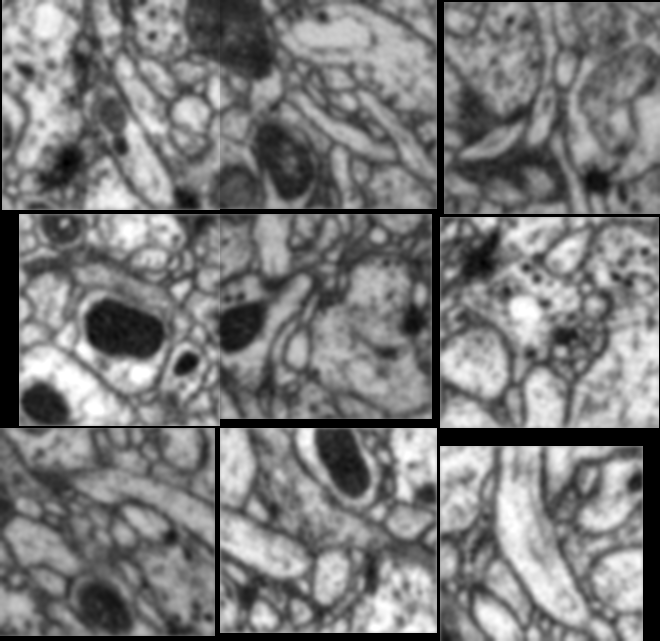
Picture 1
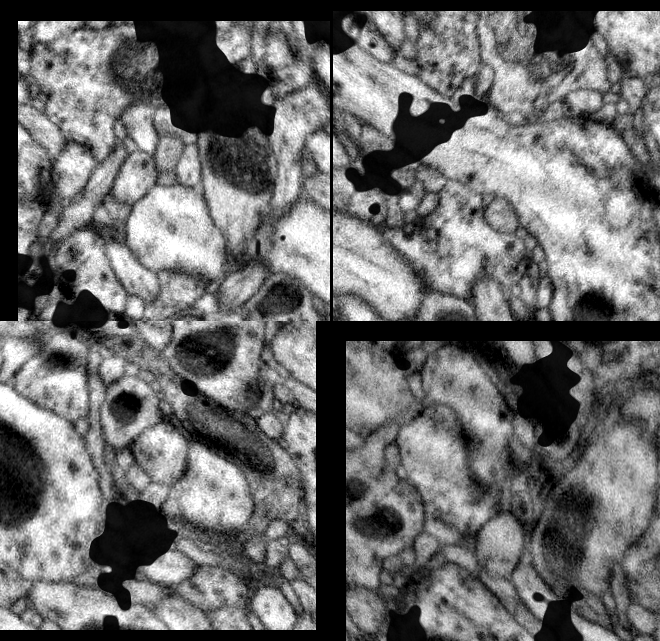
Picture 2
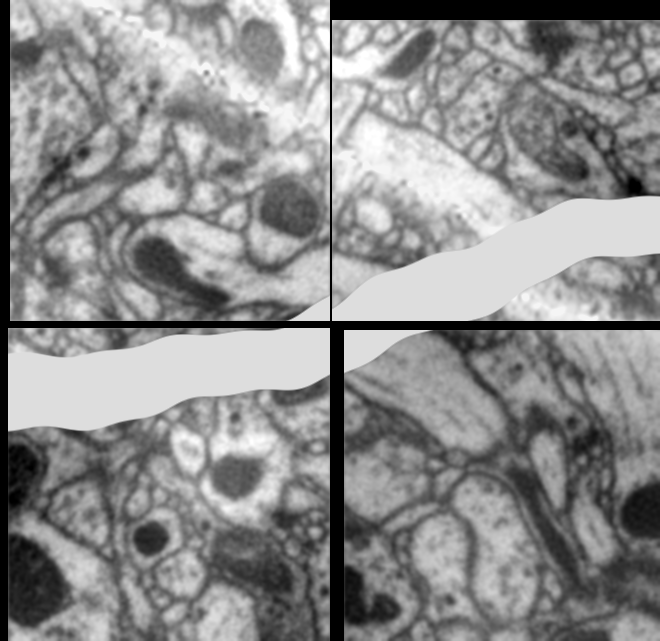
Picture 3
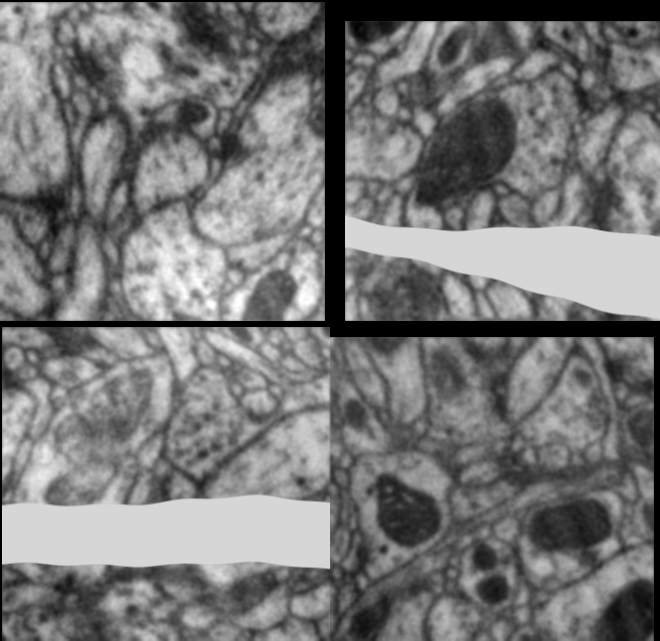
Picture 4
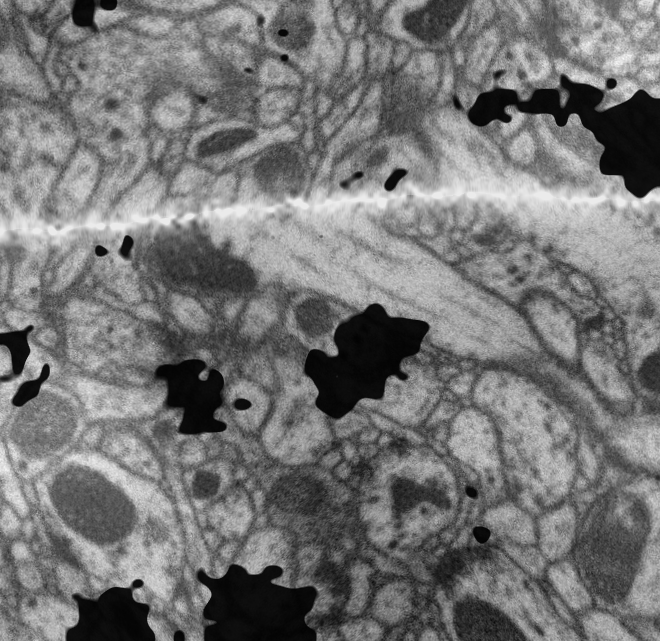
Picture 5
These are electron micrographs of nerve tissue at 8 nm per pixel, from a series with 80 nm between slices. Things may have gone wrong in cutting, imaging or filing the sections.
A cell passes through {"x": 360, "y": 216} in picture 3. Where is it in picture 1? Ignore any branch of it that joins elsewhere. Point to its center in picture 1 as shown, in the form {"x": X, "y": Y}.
{"x": 361, "y": 144}

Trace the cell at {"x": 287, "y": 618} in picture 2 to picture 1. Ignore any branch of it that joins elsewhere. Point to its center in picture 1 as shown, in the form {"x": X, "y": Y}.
{"x": 264, "y": 618}

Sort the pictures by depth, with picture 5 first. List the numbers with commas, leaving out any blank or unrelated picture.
5, 3, 2, 4, 1

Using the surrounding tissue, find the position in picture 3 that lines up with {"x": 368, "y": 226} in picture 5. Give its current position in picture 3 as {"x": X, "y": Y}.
{"x": 358, "y": 261}

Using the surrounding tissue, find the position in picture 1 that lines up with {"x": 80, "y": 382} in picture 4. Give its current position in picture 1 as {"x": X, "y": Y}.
{"x": 646, "y": 14}

